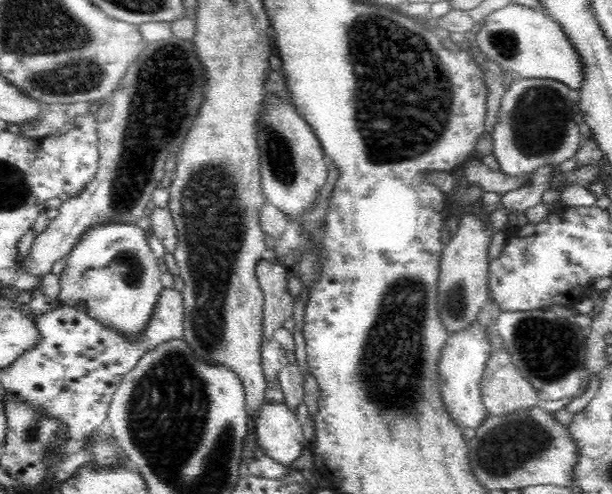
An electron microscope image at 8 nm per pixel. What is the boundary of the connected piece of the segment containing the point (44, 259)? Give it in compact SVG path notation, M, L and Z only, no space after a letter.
M172 38L147 44L124 73L120 86L96 108L100 162L94 180L84 188L84 192L80 192L80 195L64 197L58 215L49 222L46 230L35 238L30 253L22 262L21 270L25 274L42 278L50 274L52 265L62 258L67 258L76 247L76 242L82 238L82 234L96 226L138 224L138 220L148 211L146 206L166 174L164 164L180 151L190 128L196 121L200 106L204 102L204 82L202 63L196 55L193 40Z

